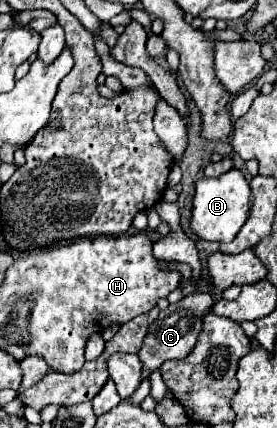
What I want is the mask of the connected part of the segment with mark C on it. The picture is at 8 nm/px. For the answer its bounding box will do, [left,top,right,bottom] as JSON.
[139,292,213,372]

